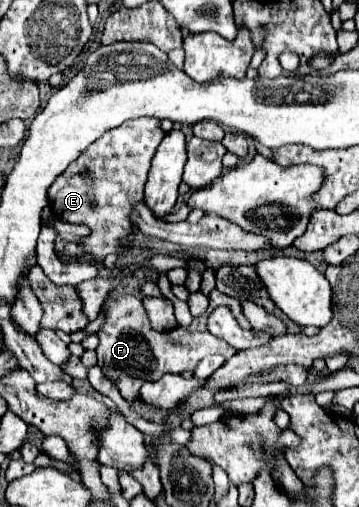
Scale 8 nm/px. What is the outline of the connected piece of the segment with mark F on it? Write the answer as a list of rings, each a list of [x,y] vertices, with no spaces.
[[[112,294],[106,298],[104,310],[106,322],[98,332],[100,344],[96,348],[98,366],[102,368],[106,378],[116,384],[122,398],[128,402],[140,400],[140,386],[144,382],[156,382],[164,374],[180,374],[184,370],[194,370],[196,364],[210,354],[222,354],[224,358],[232,358],[236,354],[236,348],[228,346],[228,342],[212,336],[206,330],[208,312],[194,318],[192,324],[186,328],[176,326],[168,332],[156,332],[150,328],[142,300],[136,296]]]

